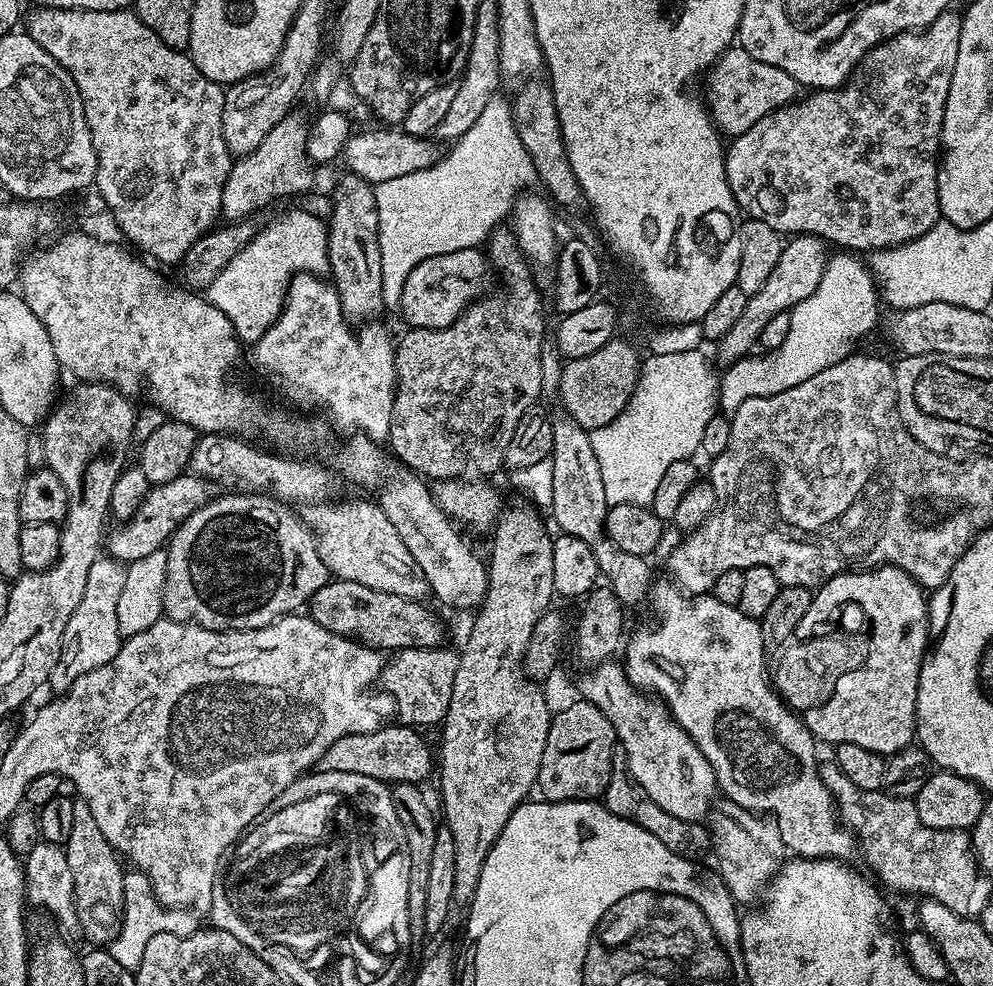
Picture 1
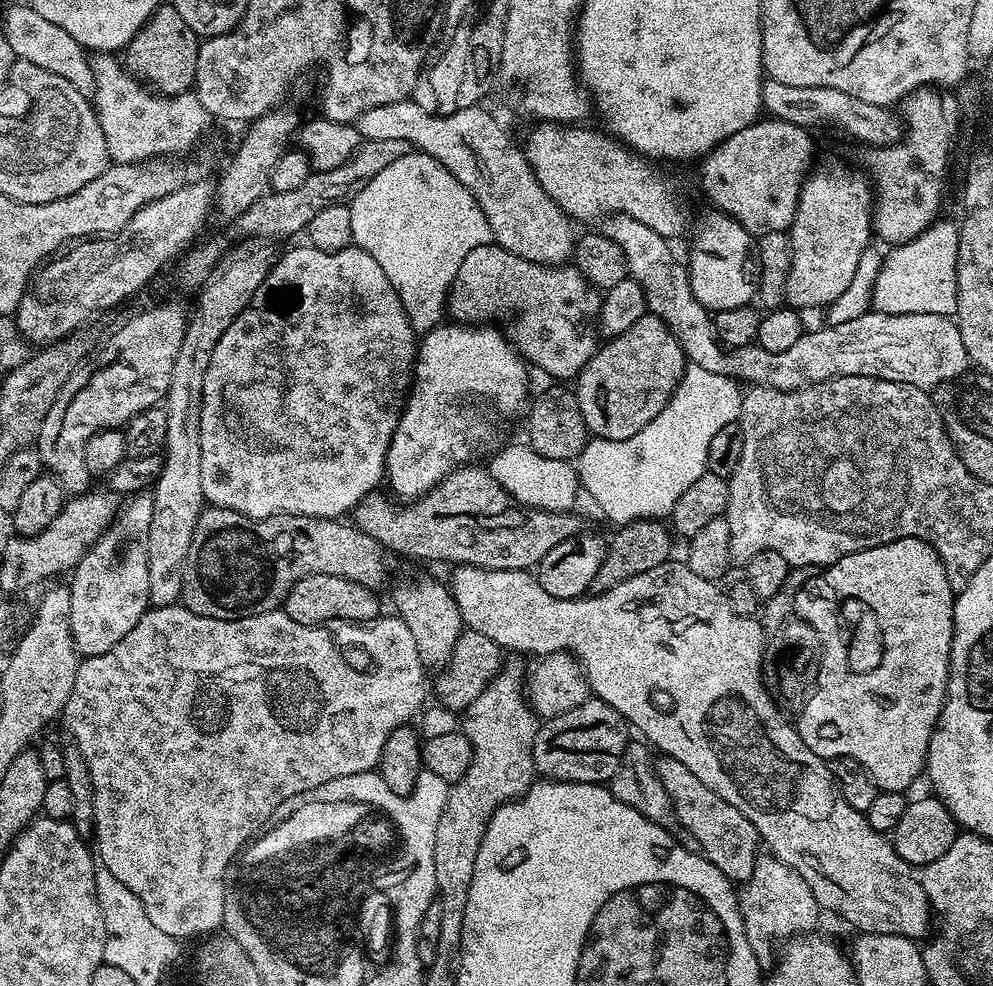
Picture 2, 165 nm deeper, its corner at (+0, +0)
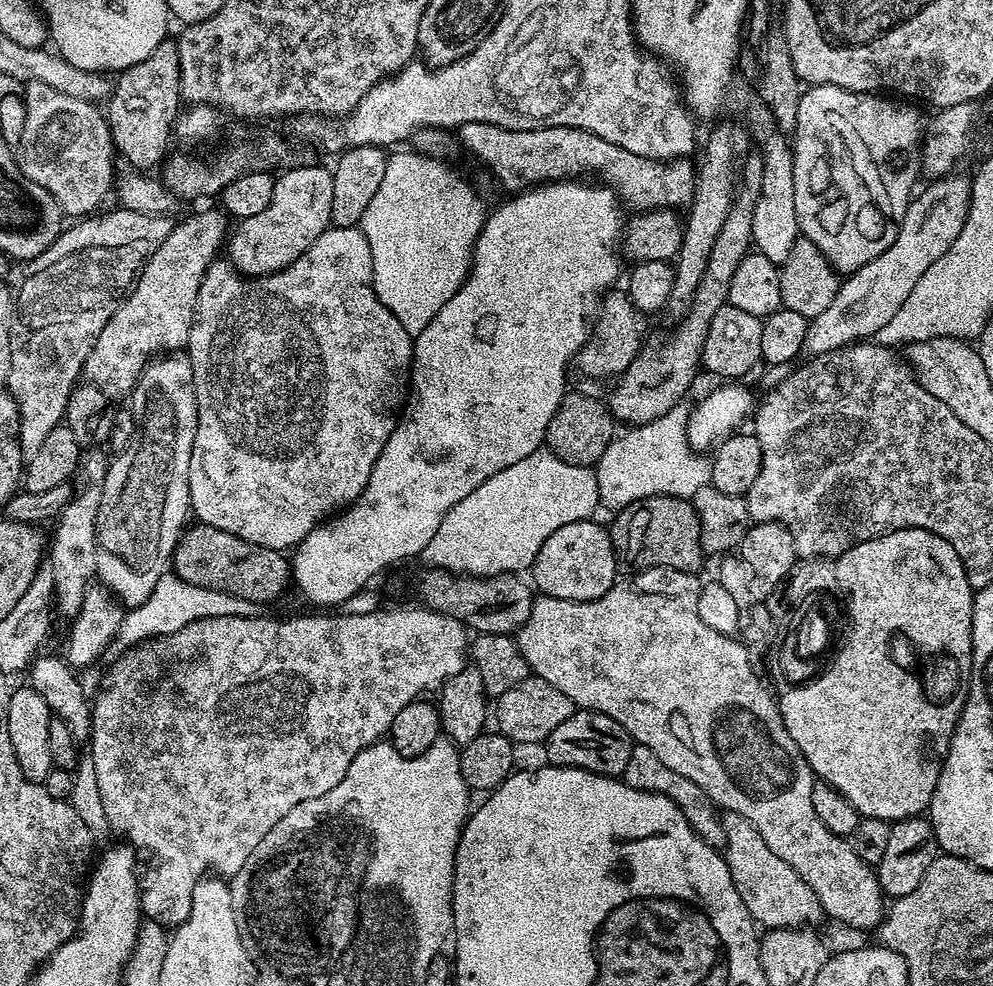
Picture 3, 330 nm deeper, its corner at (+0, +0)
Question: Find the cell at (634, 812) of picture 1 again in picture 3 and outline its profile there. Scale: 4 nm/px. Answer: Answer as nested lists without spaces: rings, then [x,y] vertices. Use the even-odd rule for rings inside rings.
[[[636,744],[630,754],[630,762],[626,762],[622,779],[631,788],[662,794],[670,798],[670,802],[674,802],[674,806],[678,806],[678,810],[686,814],[686,822],[690,822],[690,826],[698,834],[698,838],[702,838],[702,842],[706,842],[717,850],[723,850],[726,846],[724,821],[717,805],[713,804],[712,799],[706,794],[706,790],[702,790],[702,786],[696,785],[695,782],[690,782],[690,778],[682,778],[682,774],[670,770],[670,766],[666,766],[666,762],[662,762],[662,758],[654,754],[654,750]]]

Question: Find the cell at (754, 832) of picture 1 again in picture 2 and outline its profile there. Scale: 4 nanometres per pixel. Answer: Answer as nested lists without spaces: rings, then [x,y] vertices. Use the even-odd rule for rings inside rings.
[[[771,854],[761,855],[757,859],[750,878],[739,885],[738,899],[742,926],[746,930],[746,942],[750,942],[750,950],[754,950],[754,958],[764,970],[771,969],[775,965],[781,945],[801,934],[811,933],[815,929],[812,927],[815,926],[816,919],[822,915],[820,903],[814,898],[810,886],[806,886],[802,874],[798,874],[798,870],[794,870],[786,862]]]

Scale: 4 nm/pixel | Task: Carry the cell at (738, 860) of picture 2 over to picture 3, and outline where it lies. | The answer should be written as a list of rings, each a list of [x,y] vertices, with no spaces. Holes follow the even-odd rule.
[[[724,812],[722,819],[726,830],[726,846],[722,850],[722,855],[728,864],[734,886],[738,890],[746,910],[752,915],[757,925],[768,930],[816,926],[812,924],[819,922],[820,916],[822,917],[822,909],[814,890],[810,890],[810,886],[806,886],[806,882],[802,882],[802,878],[795,870],[786,866],[786,862],[782,862],[782,858],[778,858],[778,854],[774,854],[774,850],[770,850],[770,846],[766,846],[766,842],[762,842],[762,834],[758,834],[758,830],[750,821],[739,816],[737,812]]]

